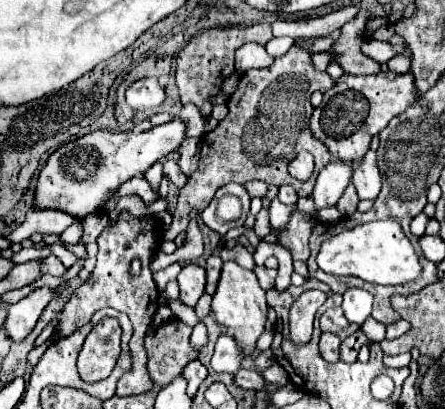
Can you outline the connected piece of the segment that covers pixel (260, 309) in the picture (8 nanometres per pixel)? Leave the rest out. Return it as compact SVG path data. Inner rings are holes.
M224 261L222 271L220 271L220 281L212 297L212 313L216 321L234 335L234 339L244 349L244 355L252 355L256 339L264 333L264 323L266 323L266 313L268 313L266 293L258 285L254 271L240 267L236 261Z

